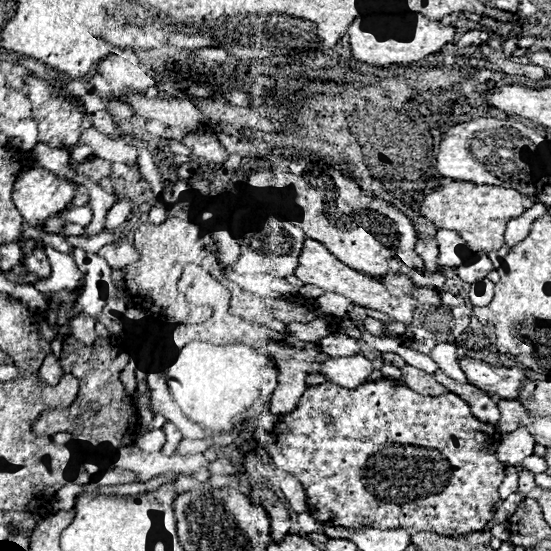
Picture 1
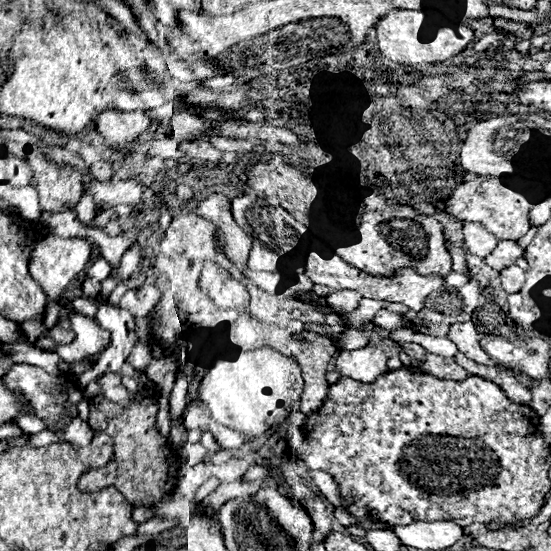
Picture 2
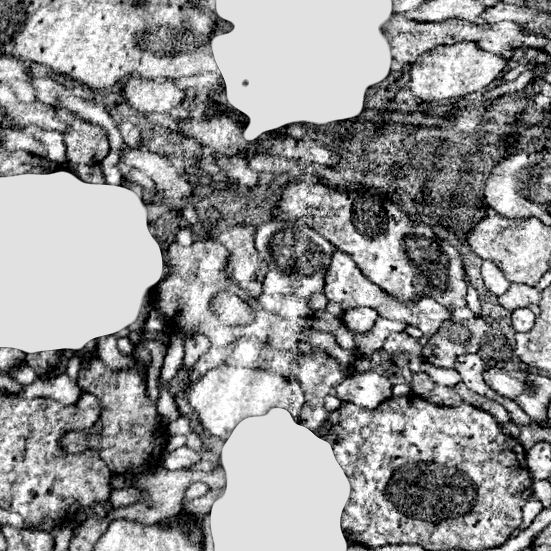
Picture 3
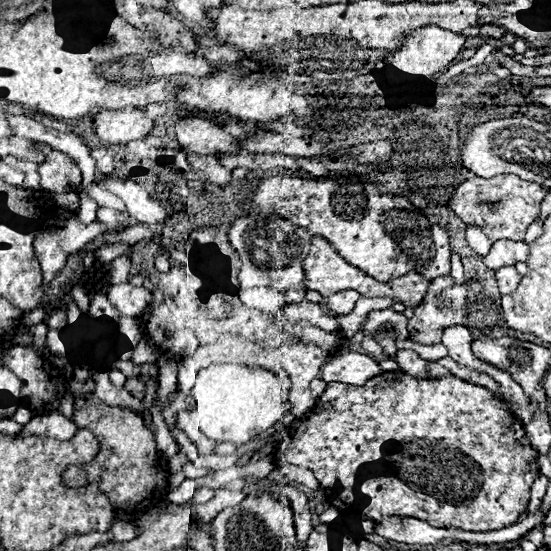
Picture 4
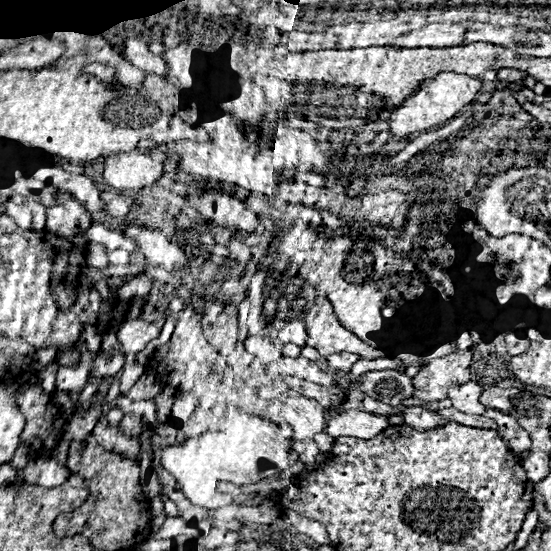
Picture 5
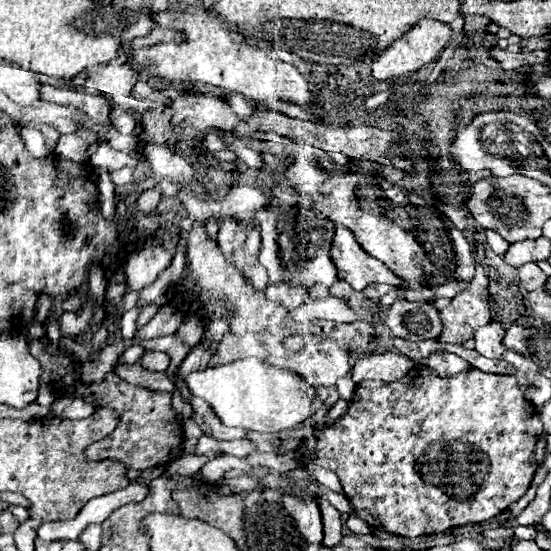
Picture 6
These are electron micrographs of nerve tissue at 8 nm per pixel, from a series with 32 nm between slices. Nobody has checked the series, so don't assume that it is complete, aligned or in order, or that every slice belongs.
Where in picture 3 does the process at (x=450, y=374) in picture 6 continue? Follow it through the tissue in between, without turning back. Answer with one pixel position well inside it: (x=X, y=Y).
(x=423, y=386)

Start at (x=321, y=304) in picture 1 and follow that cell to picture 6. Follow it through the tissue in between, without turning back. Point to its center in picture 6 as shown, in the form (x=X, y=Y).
(x=376, y=292)

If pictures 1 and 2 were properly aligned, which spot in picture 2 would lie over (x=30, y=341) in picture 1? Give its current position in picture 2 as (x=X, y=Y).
(x=56, y=405)

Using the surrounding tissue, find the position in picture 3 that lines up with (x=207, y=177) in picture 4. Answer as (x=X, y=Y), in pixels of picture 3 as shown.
(x=238, y=181)

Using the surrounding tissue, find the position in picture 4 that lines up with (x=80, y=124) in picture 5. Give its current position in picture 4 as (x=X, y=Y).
(x=69, y=82)

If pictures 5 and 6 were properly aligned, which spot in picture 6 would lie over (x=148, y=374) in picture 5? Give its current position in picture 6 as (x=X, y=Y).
(x=167, y=309)

